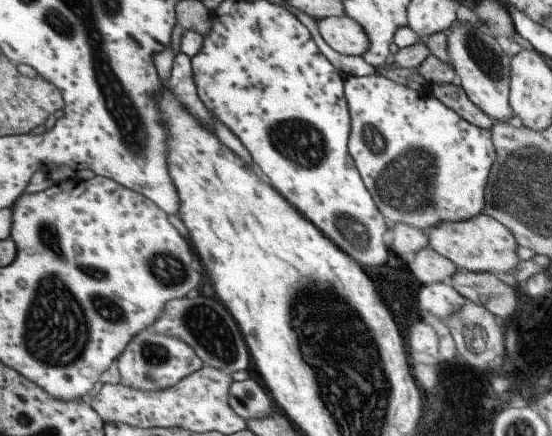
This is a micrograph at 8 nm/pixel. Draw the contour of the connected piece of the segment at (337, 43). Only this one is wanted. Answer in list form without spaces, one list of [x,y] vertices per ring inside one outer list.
[[[326,17],[318,23],[322,39],[334,50],[343,55],[362,57],[369,51],[372,40],[365,27],[351,17]]]

